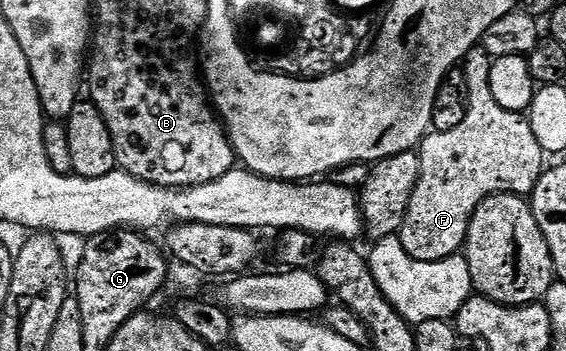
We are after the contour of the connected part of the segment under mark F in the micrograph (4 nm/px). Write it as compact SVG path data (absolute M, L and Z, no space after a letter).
M473 86L470 95L466 121L462 121L458 129L433 130L425 135L418 148L420 157L418 185L414 185L414 193L410 197L404 223L398 232L402 249L406 249L406 253L410 253L410 257L418 261L442 261L451 255L461 254L470 229L470 221L478 205L482 205L486 197L531 196L540 176L546 170L546 156L542 145L538 145L538 140L534 137L534 129L530 129L527 118L521 112L502 109L502 105L498 105L498 101L494 101L483 86Z

